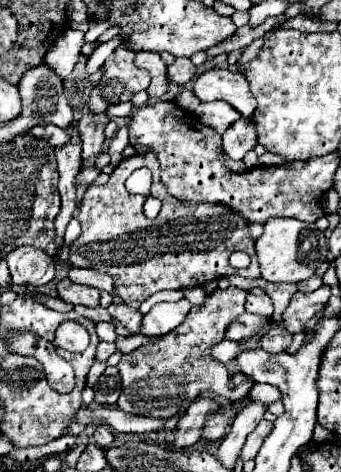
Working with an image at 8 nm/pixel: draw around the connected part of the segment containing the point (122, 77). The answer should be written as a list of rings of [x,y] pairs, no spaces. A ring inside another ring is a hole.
[[[122,43],[114,49],[114,53],[108,57],[108,61],[102,67],[104,69],[102,79],[96,85],[92,85],[92,93],[88,97],[90,113],[106,113],[110,105],[130,99],[134,107],[142,107],[146,103],[144,89],[150,83],[150,75],[146,71],[136,69],[132,61],[134,61],[134,51],[130,51],[130,45]]]

